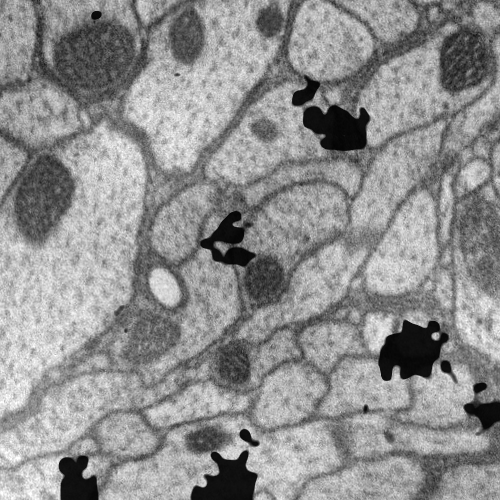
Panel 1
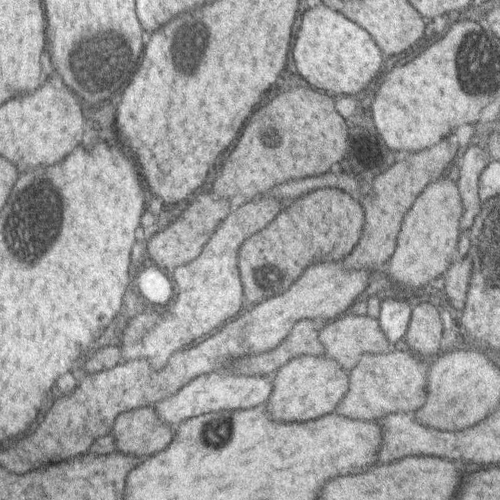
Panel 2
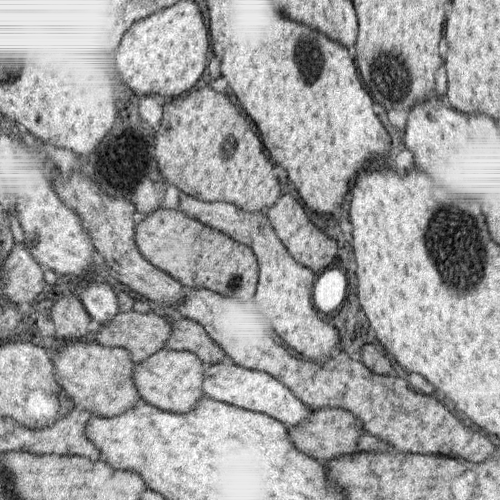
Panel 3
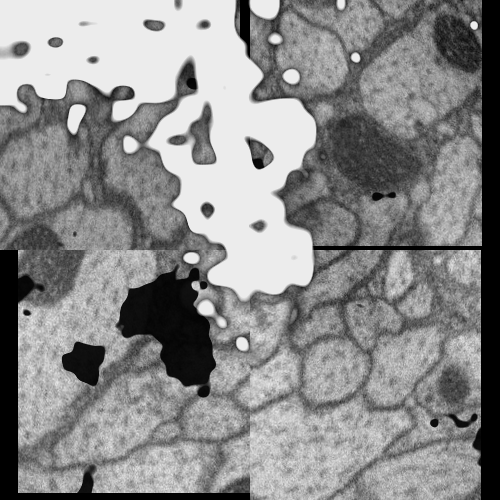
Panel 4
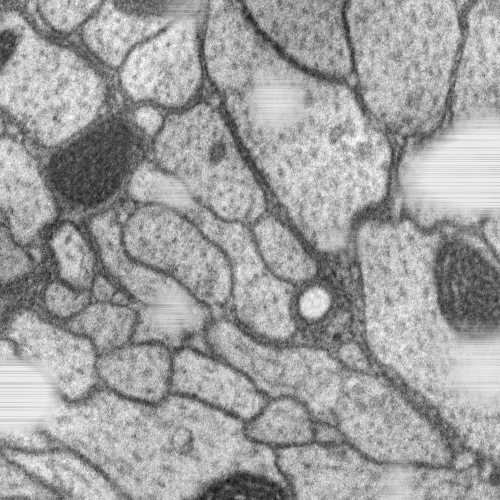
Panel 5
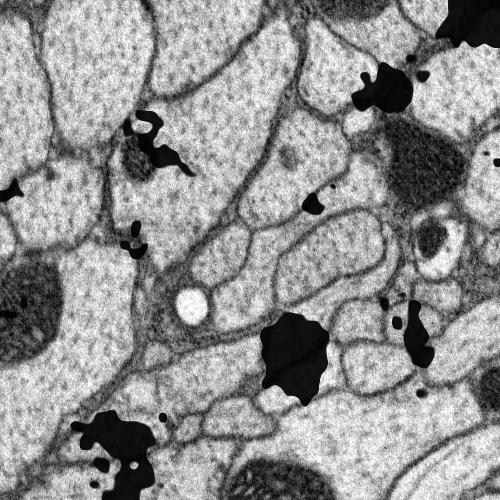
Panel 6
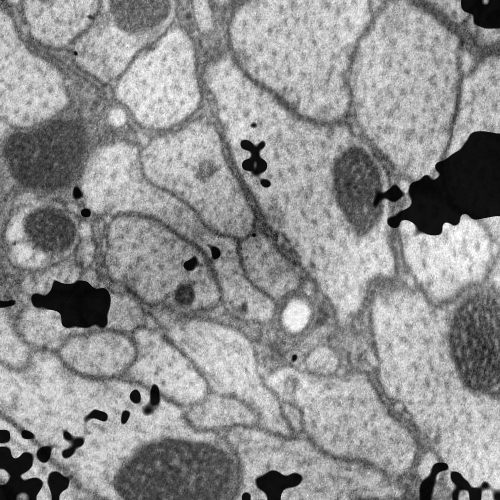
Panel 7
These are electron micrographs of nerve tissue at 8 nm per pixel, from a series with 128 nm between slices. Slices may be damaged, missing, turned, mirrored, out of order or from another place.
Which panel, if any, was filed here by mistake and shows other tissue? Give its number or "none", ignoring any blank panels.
none

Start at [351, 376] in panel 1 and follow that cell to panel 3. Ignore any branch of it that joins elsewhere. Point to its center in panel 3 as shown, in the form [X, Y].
[98, 378]

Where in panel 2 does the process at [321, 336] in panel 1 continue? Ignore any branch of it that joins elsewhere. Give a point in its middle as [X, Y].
[346, 341]

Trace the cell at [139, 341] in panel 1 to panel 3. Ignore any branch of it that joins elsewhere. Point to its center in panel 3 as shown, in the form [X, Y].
[283, 295]

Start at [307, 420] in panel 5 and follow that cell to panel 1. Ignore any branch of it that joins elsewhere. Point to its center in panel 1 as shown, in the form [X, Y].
[126, 435]

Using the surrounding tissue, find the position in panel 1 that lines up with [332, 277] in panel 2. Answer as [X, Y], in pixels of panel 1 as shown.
[321, 277]

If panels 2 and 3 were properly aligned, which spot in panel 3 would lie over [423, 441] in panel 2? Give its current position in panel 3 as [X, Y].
[77, 438]

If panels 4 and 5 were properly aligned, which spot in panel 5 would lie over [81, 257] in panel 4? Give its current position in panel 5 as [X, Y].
[433, 261]

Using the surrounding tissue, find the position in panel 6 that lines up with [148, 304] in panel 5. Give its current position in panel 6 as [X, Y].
[351, 304]

